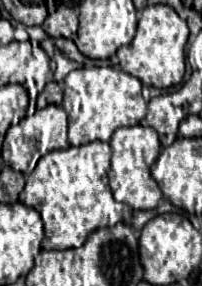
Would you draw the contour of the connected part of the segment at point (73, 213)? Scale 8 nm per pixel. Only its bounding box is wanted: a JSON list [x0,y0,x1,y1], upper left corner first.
[19,140,130,250]

